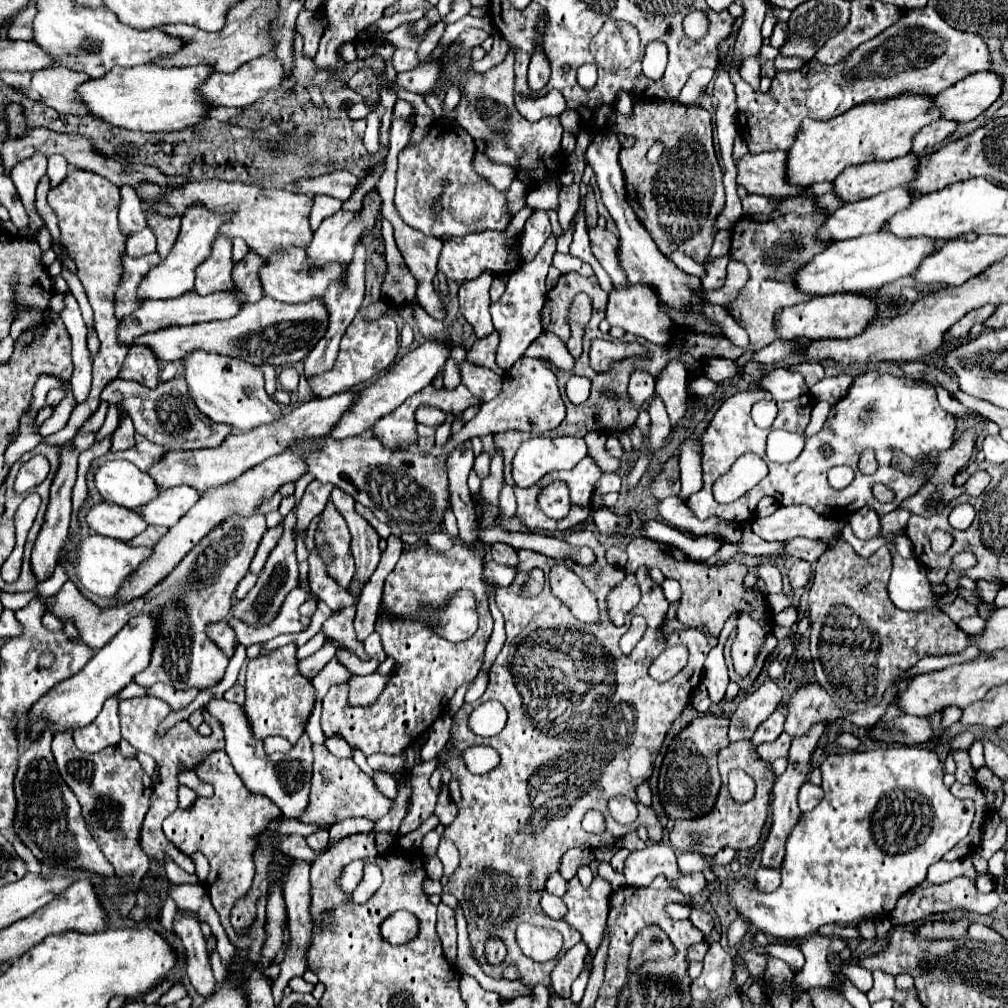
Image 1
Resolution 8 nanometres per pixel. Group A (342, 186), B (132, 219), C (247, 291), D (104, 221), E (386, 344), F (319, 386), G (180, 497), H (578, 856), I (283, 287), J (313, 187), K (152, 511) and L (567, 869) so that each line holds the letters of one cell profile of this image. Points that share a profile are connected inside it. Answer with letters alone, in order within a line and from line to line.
A J
B
C
D
E F
G K
H L
I

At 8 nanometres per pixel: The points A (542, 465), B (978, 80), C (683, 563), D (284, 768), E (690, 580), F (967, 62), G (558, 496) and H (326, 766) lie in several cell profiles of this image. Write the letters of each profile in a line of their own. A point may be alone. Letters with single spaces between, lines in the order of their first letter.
A
B
C E
D
F
G
H

